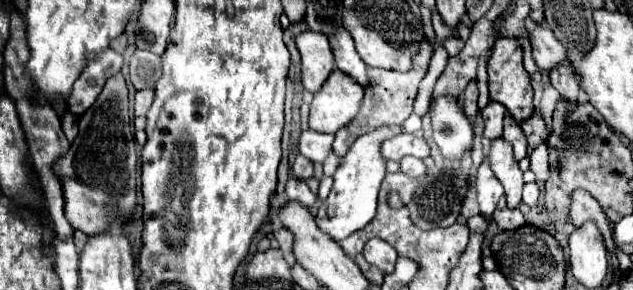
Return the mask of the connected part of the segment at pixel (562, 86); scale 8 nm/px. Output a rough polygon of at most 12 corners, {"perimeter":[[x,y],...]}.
{"perimeter":[[567,66],[551,72],[551,84],[575,110],[579,84]]}

